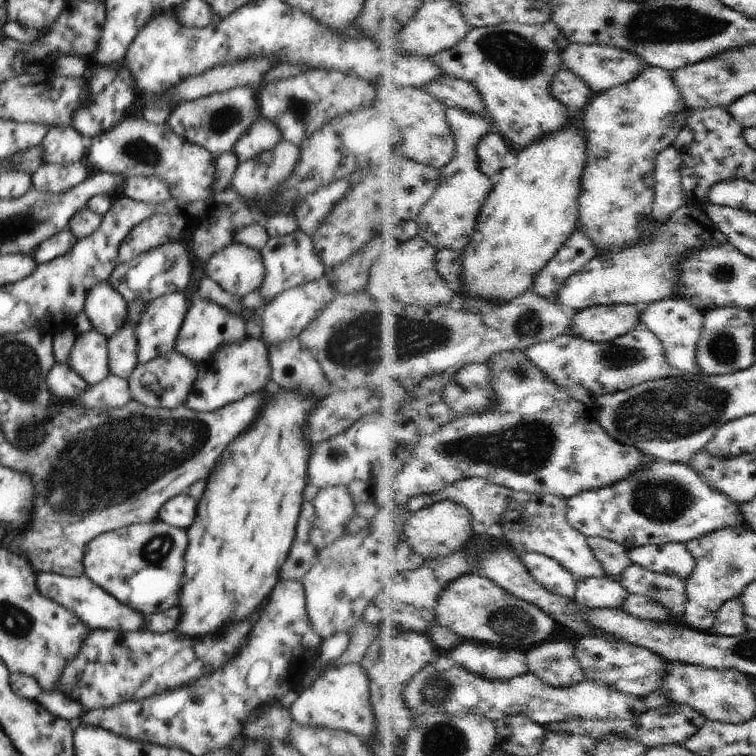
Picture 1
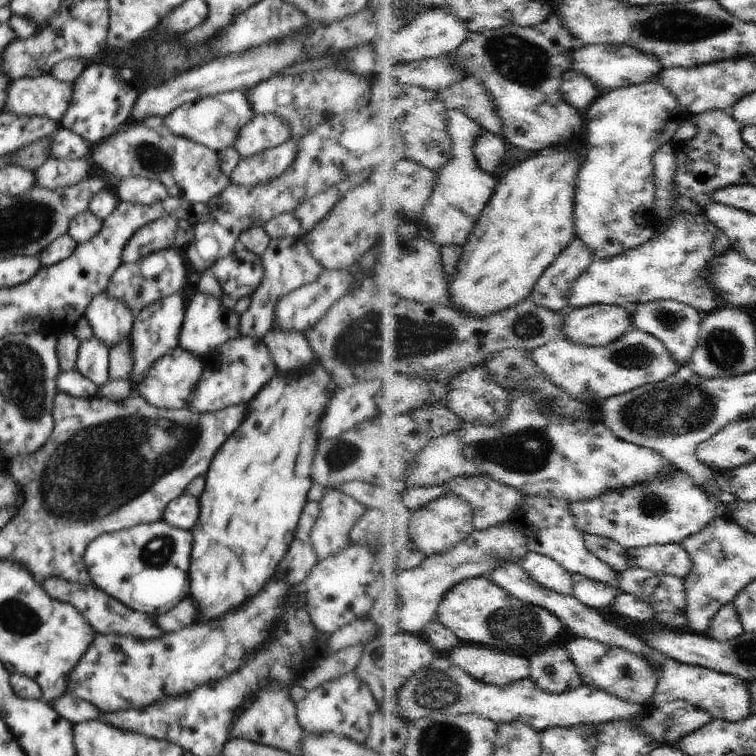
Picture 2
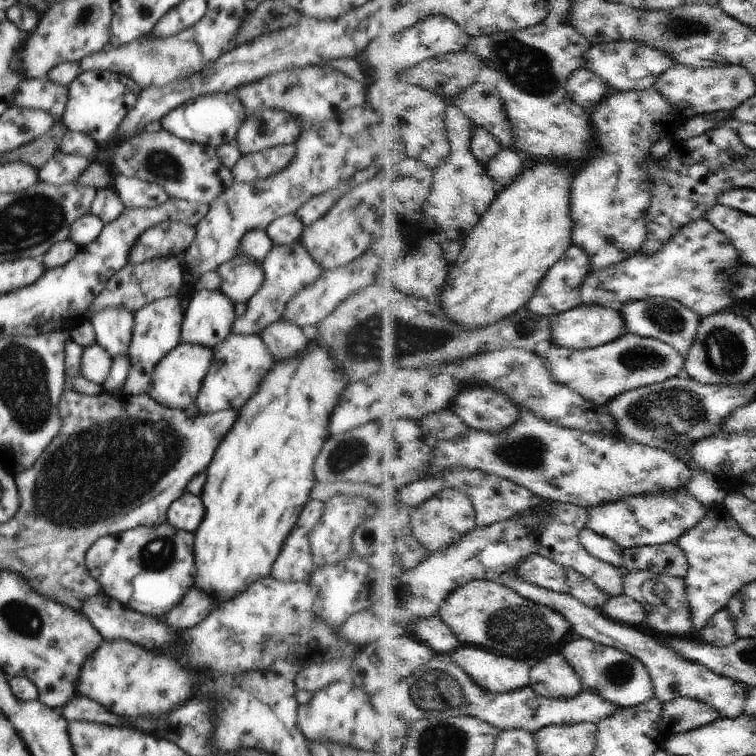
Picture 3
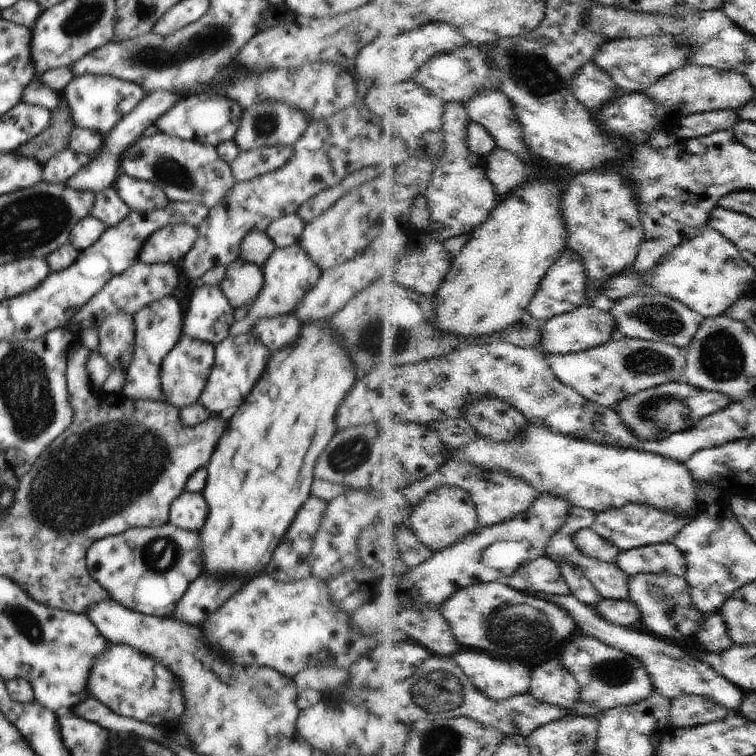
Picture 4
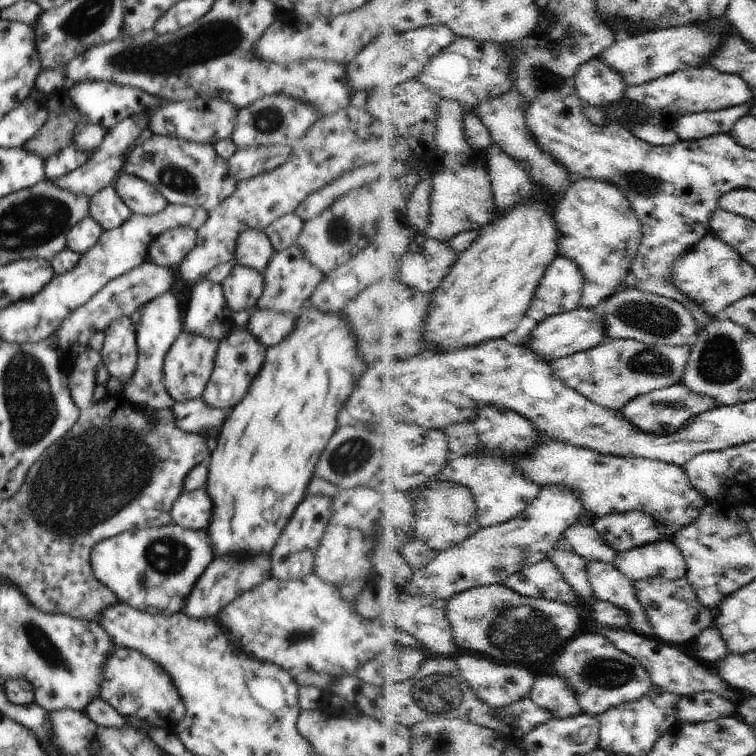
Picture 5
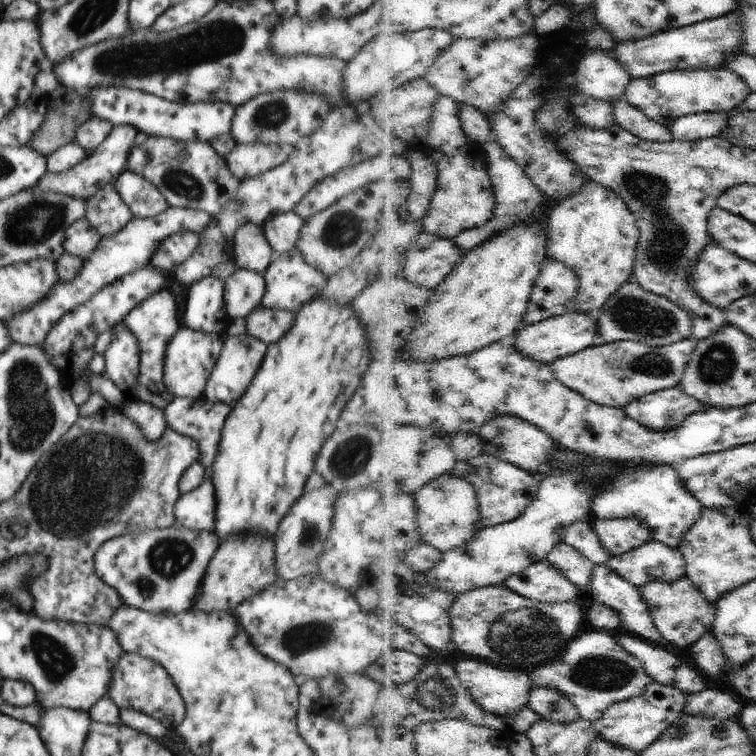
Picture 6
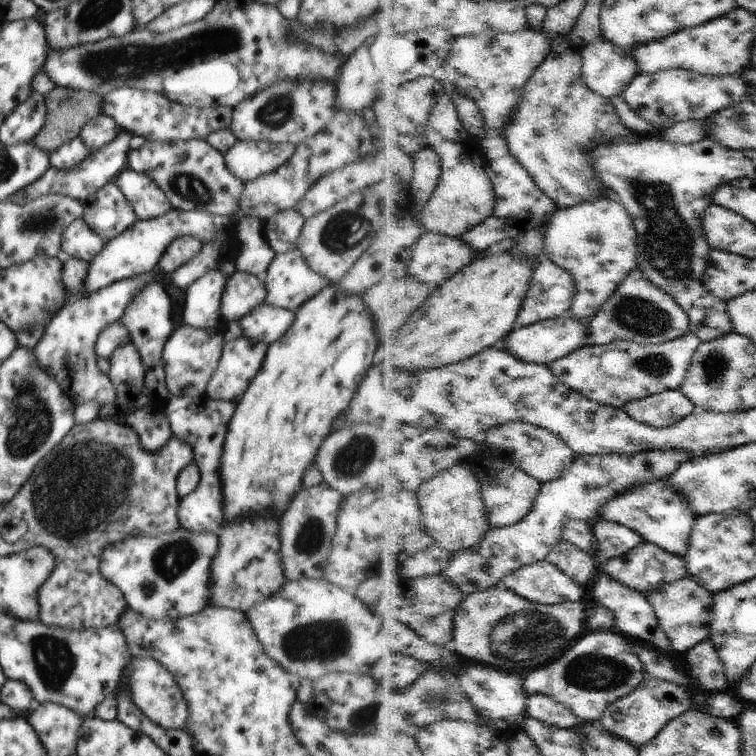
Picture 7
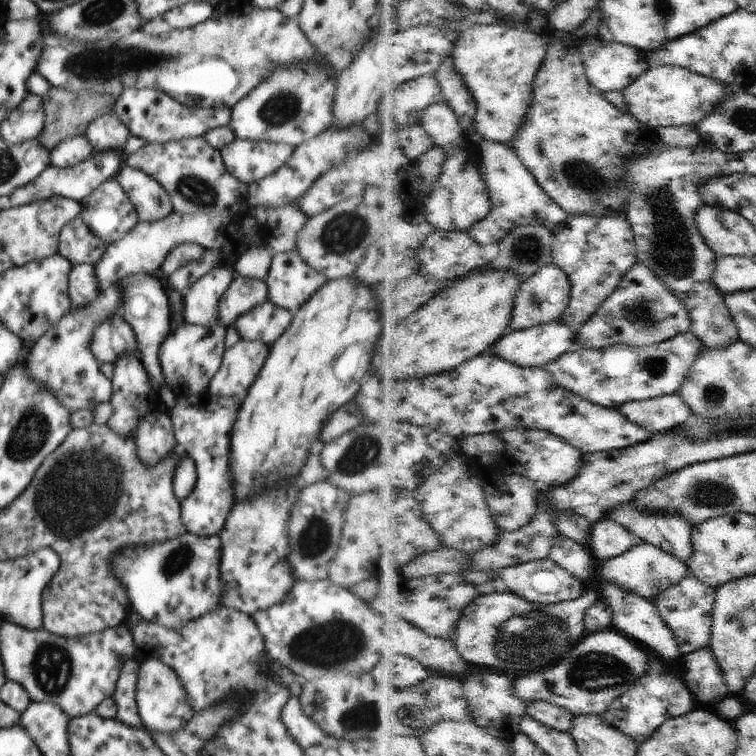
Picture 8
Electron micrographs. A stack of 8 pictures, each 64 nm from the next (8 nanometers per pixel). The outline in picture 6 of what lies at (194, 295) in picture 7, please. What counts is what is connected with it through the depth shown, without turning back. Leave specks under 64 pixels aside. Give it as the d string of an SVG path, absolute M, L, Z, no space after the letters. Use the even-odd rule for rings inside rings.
M210 274L190 286L184 310L186 327L223 336L232 320L224 310L224 280Z

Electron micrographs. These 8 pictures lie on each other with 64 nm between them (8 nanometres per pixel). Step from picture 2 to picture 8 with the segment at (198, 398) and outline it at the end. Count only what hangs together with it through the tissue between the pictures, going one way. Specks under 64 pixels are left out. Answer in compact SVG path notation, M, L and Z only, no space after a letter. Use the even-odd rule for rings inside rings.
M240 339L238 344L224 351L218 372L209 382L210 396L240 396L250 388L256 380L269 345L262 341L244 342Z

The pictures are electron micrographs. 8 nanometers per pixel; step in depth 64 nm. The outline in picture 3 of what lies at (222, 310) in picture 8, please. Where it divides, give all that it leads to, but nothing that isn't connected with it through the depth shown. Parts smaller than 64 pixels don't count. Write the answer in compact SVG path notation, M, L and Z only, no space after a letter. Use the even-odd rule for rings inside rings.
M241 248L232 260L220 264L217 270L222 278L220 290L233 305L247 304L250 298L260 290L264 280L261 263L246 256Z

